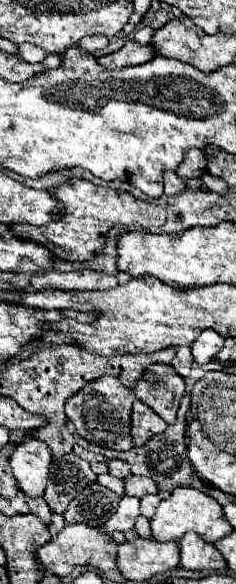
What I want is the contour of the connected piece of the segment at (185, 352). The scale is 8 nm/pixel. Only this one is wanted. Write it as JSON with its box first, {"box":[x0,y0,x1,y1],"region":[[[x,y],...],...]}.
{"box":[172,347,192,379],"region":[[[176,347],[176,357],[174,357],[172,365],[174,365],[176,373],[186,379],[190,375],[190,367],[192,367],[192,351],[190,351],[190,347]]]}

